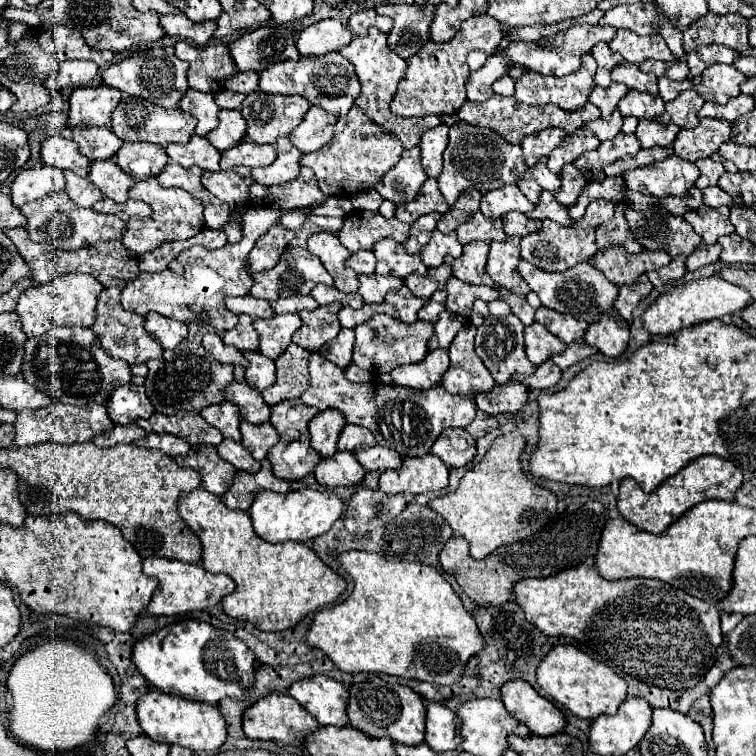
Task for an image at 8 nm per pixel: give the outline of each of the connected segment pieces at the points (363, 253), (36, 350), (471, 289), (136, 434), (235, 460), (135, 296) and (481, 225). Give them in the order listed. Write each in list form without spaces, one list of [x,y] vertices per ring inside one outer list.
[[[359,250],[349,256],[345,262],[349,268],[353,268],[357,274],[373,274],[375,272],[375,256],[371,250]]]
[[[61,326],[45,332],[43,336],[29,338],[25,342],[21,374],[29,384],[41,388],[41,392],[53,400],[77,406],[87,406],[91,402],[107,404],[111,392],[117,386],[129,384],[133,376],[131,366],[125,360],[115,360],[105,354],[97,334],[93,334],[91,328],[81,326]]]
[[[451,276],[447,280],[445,292],[447,292],[447,310],[453,314],[459,314],[459,316],[465,316],[465,318],[471,314],[475,300],[491,302],[491,300],[499,298],[499,290],[489,288],[489,286],[465,284],[455,276]]]
[[[133,422],[133,424],[125,424],[125,426],[115,426],[113,430],[101,434],[101,436],[95,436],[93,444],[99,446],[99,448],[109,448],[109,446],[115,446],[115,444],[119,444],[119,442],[133,444],[135,440],[145,438],[145,434],[147,434],[147,432]]]
[[[223,440],[223,442],[217,446],[217,452],[219,452],[219,456],[221,456],[225,462],[233,464],[237,470],[245,470],[245,472],[255,474],[255,472],[259,472],[259,468],[261,468],[261,462],[257,462],[257,460],[249,454],[249,450],[245,450],[243,444],[239,444],[239,442],[235,442],[235,440]]]
[[[248,208],[242,216],[243,236],[237,244],[227,244],[219,250],[207,250],[203,246],[193,246],[185,250],[185,256],[177,256],[177,260],[181,260],[185,266],[185,276],[177,276],[171,270],[163,270],[157,274],[139,274],[121,292],[123,308],[139,316],[157,312],[179,322],[191,322],[189,304],[199,304],[209,312],[211,320],[219,326],[219,330],[233,328],[237,324],[237,316],[225,308],[225,298],[249,294],[253,280],[251,274],[247,274],[245,270],[245,258],[255,246],[257,238],[261,238],[273,224],[277,224],[283,214],[285,212],[277,212],[273,208]]]
[[[481,212],[473,214],[467,222],[457,228],[457,236],[461,244],[471,244],[473,240],[483,242],[503,242],[507,240],[503,232],[503,222],[499,218],[485,218]]]

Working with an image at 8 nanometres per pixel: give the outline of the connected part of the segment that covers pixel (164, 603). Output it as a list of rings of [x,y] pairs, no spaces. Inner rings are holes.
[[[153,556],[143,562],[143,572],[159,580],[159,590],[153,592],[153,598],[147,606],[147,612],[151,616],[177,616],[177,614],[187,614],[195,610],[207,610],[219,604],[223,596],[235,590],[233,578],[229,578],[227,574],[211,574],[201,564],[189,564],[189,562]]]

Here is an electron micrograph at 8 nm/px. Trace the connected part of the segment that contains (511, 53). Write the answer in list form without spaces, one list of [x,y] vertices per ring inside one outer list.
[[[585,24],[585,26],[571,26],[563,32],[557,32],[551,38],[543,38],[539,42],[521,42],[521,40],[511,42],[503,52],[489,56],[481,70],[471,72],[469,82],[467,82],[467,98],[473,102],[489,100],[489,96],[493,96],[493,90],[491,90],[493,82],[507,76],[511,66],[525,66],[533,72],[541,72],[543,76],[567,76],[581,66],[583,54],[589,54],[597,42],[611,42],[615,32],[617,30],[613,26],[589,26],[589,24]]]

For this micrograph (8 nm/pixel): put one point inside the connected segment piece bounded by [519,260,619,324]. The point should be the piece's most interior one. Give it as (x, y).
(583, 291)

